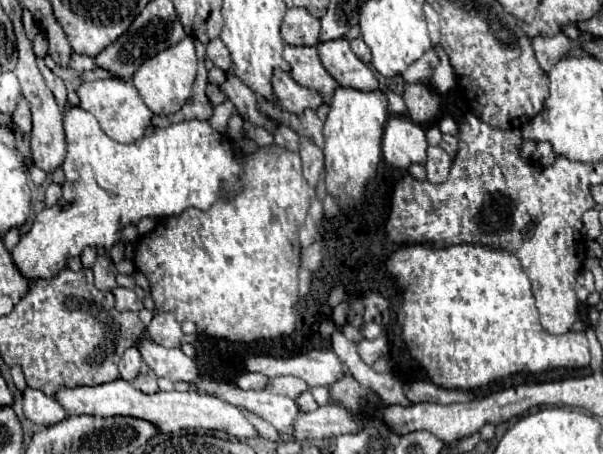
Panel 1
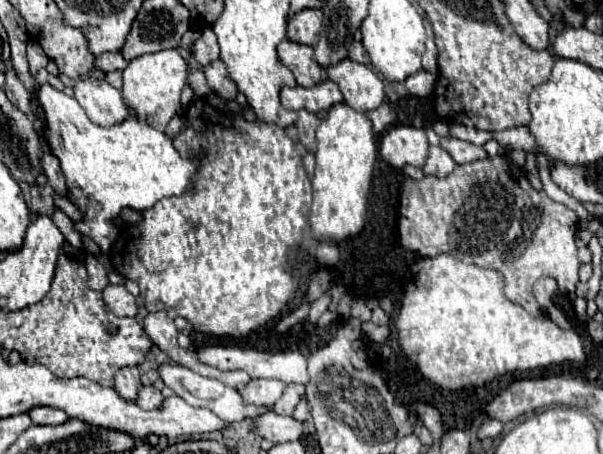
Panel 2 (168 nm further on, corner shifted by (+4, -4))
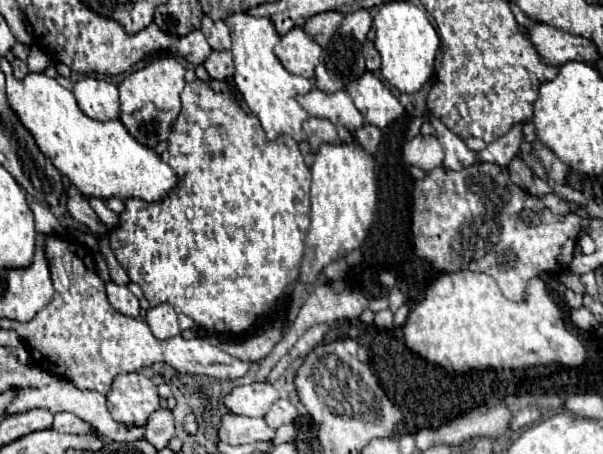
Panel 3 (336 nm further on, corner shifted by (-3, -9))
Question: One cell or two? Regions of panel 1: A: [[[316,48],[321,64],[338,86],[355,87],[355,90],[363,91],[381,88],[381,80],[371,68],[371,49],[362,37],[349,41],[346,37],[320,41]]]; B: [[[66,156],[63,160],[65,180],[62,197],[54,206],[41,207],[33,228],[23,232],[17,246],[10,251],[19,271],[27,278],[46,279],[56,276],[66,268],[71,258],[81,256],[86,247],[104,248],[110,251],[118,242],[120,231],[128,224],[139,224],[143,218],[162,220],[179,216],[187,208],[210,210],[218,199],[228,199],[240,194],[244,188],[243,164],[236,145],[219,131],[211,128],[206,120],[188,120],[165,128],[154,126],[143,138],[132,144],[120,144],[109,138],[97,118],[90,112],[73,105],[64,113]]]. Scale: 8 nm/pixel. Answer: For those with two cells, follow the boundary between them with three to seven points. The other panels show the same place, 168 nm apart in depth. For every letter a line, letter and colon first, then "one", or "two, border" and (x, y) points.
A: two, border (348, 41), (350, 49), (370, 67)
B: one

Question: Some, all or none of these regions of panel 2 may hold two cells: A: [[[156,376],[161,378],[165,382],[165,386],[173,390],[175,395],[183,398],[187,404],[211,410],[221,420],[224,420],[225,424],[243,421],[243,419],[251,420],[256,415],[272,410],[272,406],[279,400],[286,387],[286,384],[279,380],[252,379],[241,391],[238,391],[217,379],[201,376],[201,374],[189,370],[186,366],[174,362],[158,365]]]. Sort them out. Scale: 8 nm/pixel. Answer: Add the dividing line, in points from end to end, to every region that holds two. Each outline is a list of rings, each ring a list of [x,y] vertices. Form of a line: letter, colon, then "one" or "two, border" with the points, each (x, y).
A: two, border (239, 391), (239, 397), (245, 404), (268, 406), (271, 408)

